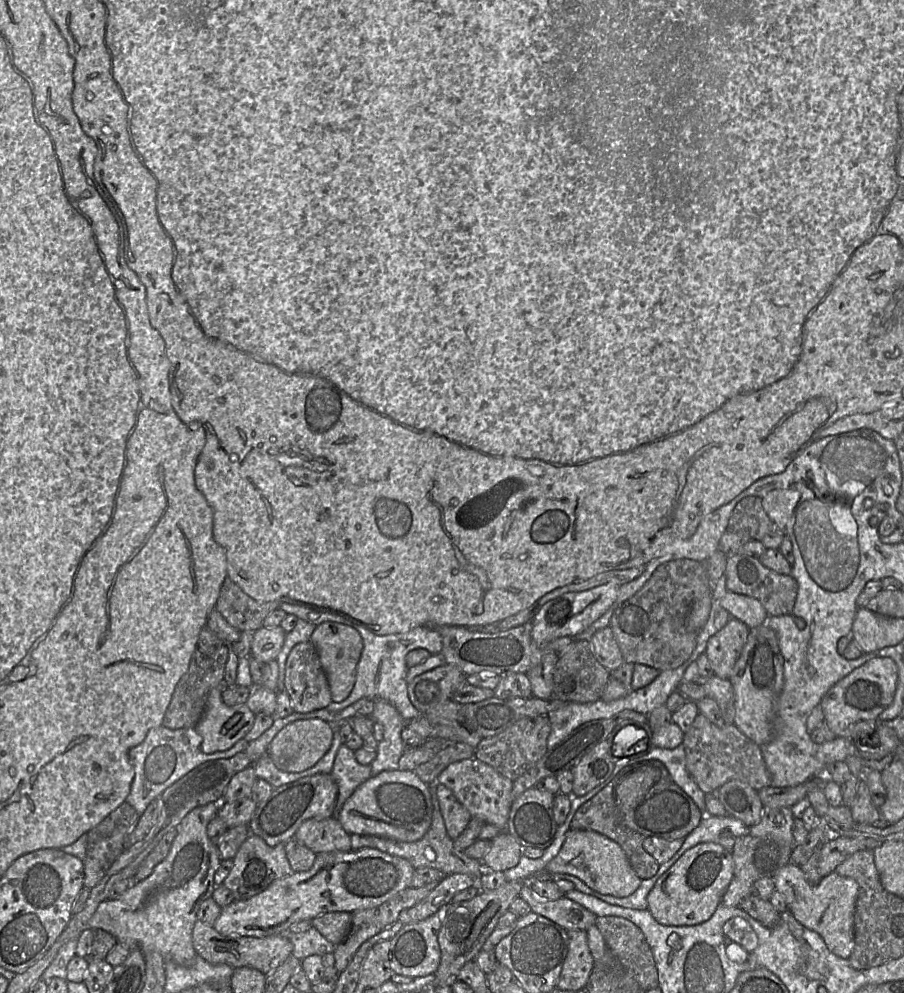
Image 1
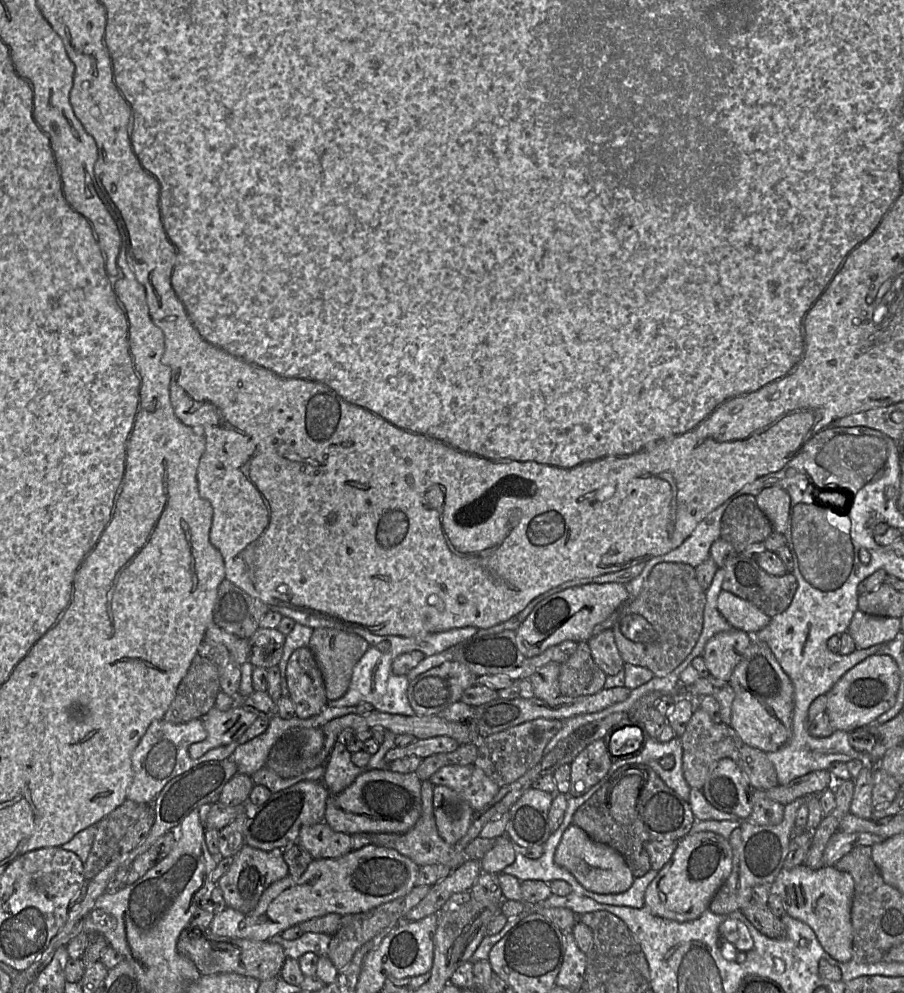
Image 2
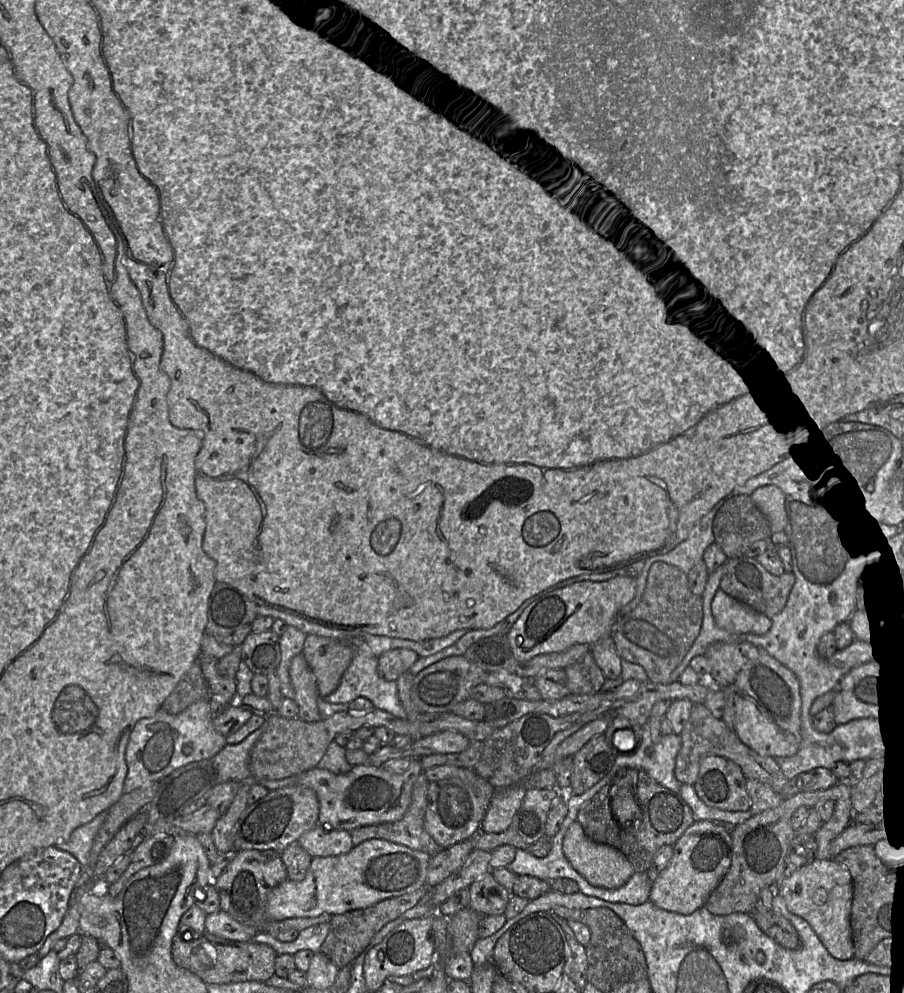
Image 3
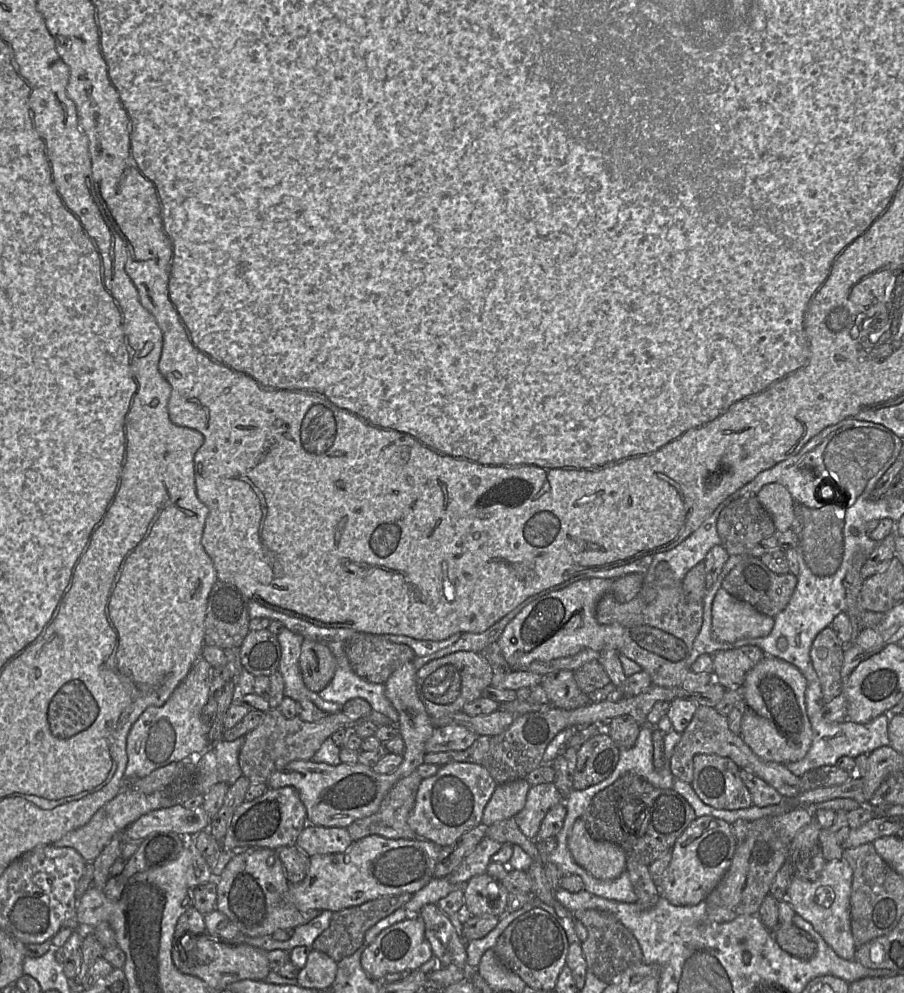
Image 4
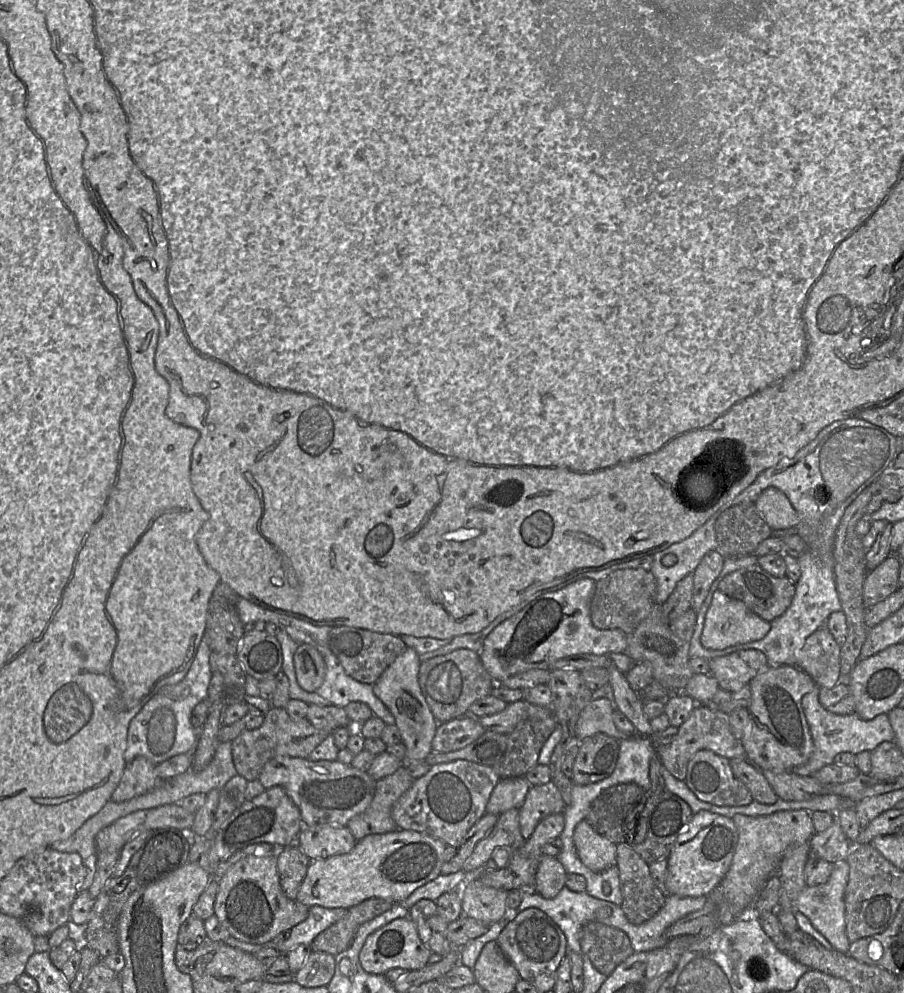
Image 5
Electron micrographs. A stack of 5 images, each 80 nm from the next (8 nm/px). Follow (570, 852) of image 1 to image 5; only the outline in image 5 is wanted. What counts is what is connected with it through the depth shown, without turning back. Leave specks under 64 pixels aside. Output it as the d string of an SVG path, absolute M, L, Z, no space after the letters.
M586 820L580 821L573 834L576 853L581 862L594 872L616 863L616 844L596 833Z

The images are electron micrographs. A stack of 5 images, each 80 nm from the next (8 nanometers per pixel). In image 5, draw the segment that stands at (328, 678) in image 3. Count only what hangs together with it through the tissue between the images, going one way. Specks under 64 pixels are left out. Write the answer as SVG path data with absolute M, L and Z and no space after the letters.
M301 643L293 656L297 681L307 692L315 692L323 683L326 674L324 658L310 644Z

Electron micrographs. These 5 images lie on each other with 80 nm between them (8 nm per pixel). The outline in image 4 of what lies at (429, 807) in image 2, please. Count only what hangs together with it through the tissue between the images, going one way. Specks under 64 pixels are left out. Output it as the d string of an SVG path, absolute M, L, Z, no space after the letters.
M416 771L400 779L386 794L376 813L352 822L347 829L353 842L369 835L379 835L388 839L417 838L408 824L408 817L414 807L416 794L422 779Z

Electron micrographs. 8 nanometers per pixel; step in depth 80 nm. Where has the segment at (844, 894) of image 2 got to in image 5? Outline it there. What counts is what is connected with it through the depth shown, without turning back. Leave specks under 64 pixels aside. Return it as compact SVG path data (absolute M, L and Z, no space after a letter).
M846 860L834 863L833 871L827 882L816 886L806 886L795 902L795 910L803 913L813 927L828 939L832 947L848 953L850 941L846 934L844 892L849 877L849 864Z

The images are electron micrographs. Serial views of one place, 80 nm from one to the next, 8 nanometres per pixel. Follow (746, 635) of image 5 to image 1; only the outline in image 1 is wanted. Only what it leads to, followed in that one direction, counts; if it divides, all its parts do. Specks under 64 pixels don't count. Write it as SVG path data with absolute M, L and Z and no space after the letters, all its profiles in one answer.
M727 591L721 605L731 618L742 621L750 630L767 623L769 618L763 605L757 599L746 595Z

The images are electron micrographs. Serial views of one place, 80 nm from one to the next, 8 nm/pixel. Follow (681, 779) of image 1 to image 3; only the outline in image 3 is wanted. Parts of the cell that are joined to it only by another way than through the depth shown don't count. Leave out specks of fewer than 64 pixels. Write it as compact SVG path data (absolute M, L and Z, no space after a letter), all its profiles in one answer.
M671 733L662 736L658 743L650 741L649 746L651 754L646 774L661 786L679 793L682 783L676 779L674 768L681 748L681 737Z

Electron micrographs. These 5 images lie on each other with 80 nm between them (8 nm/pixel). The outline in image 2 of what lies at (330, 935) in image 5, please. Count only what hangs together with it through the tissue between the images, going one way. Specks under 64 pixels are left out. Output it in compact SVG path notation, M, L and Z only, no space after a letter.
M415 886L408 894L383 903L368 911L359 913L349 913L342 916L338 931L331 937L327 956L338 970L347 966L356 953L356 951L365 943L373 939L383 929L392 923L403 919L405 914L415 907L429 892L431 886Z

